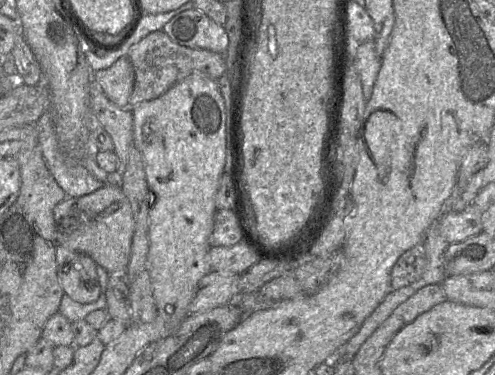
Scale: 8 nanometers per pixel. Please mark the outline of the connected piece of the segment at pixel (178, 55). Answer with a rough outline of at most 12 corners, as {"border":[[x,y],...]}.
{"border":[[162,30],[133,44],[131,107],[193,71],[218,80],[224,54],[181,46]]}

